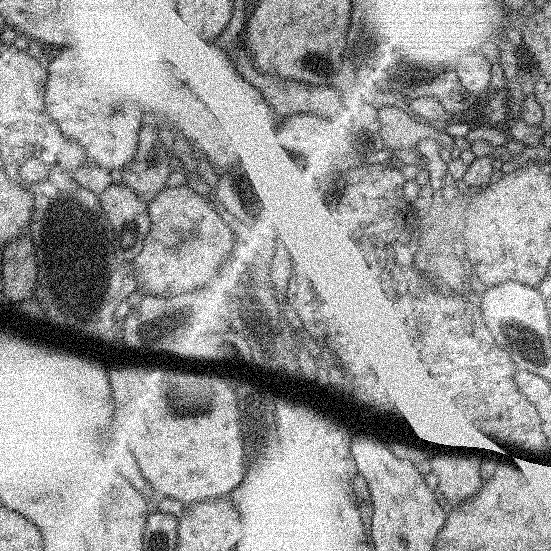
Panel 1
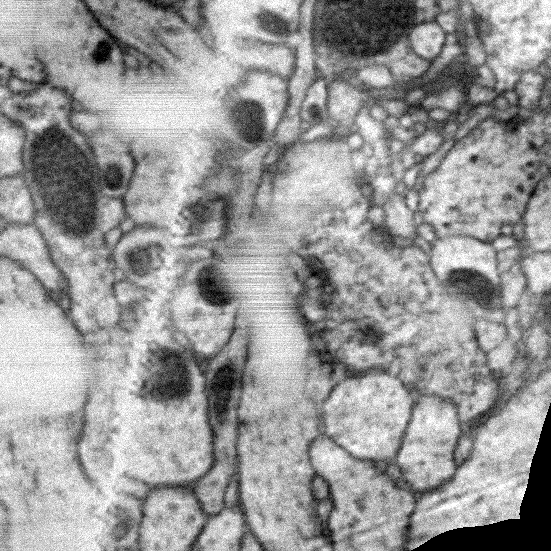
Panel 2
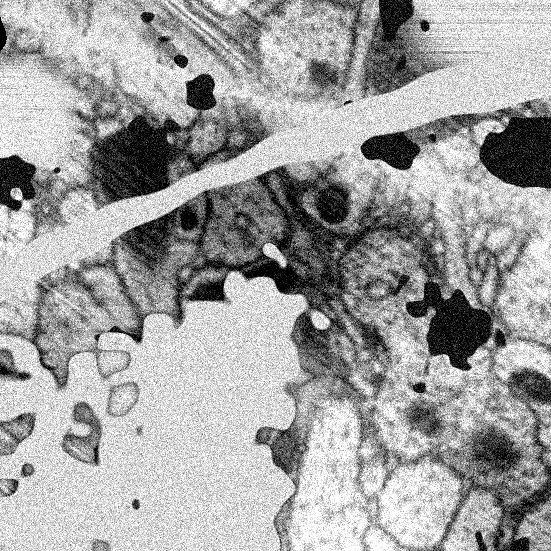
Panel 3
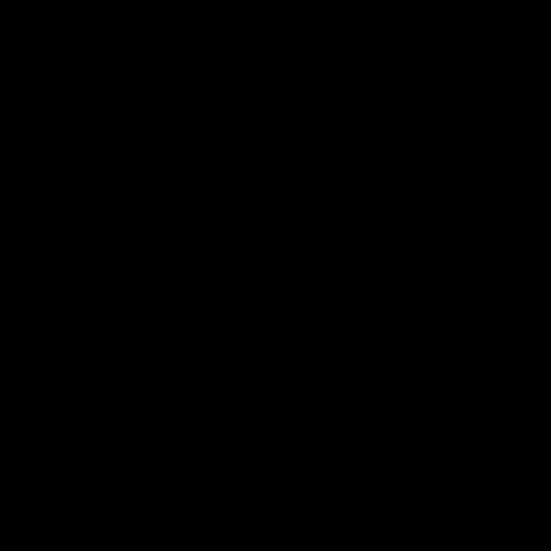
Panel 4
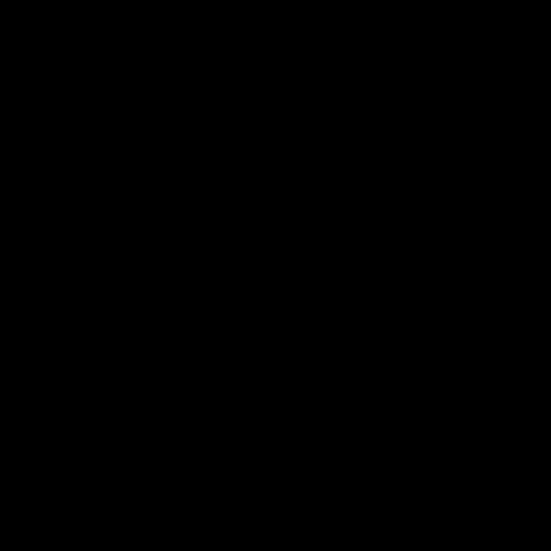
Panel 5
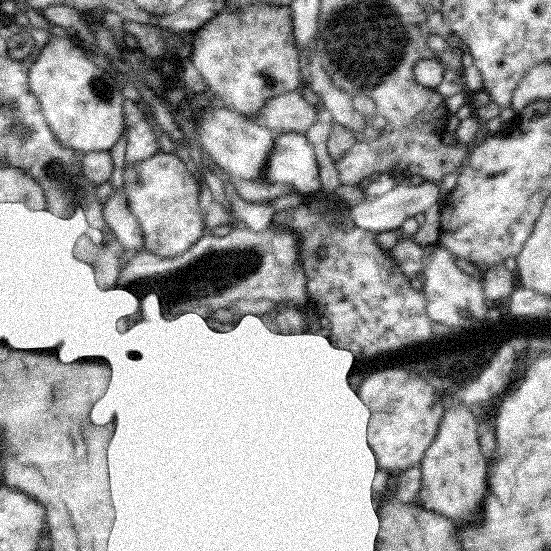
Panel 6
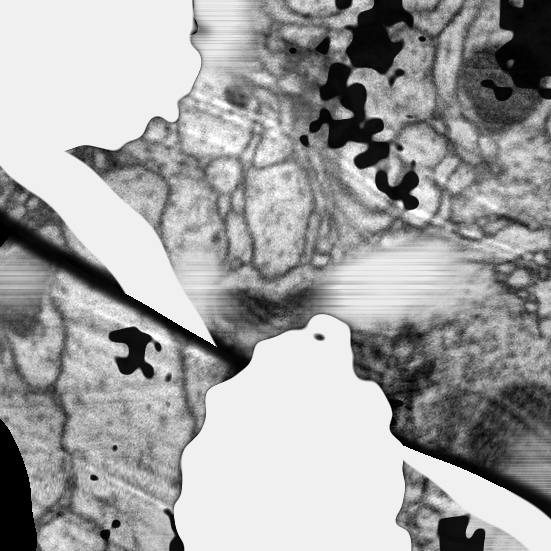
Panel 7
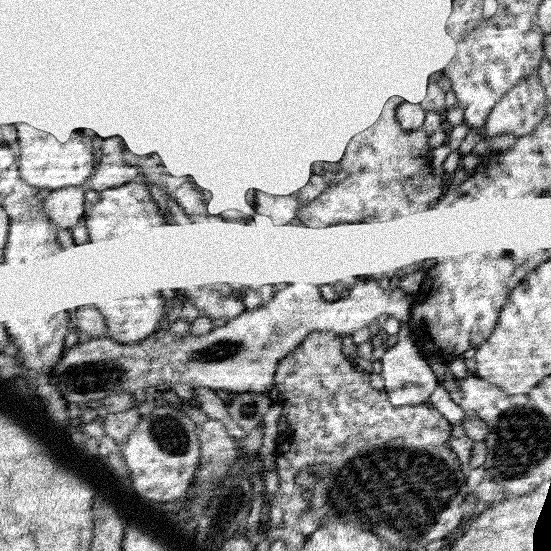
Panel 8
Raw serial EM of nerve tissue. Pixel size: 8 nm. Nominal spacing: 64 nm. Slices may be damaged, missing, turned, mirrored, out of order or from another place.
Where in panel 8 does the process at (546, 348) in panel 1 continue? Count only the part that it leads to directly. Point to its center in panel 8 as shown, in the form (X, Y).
(409, 380)

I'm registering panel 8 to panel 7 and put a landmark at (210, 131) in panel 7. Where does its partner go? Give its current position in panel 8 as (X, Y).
(52, 159)

